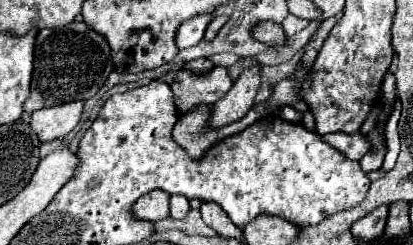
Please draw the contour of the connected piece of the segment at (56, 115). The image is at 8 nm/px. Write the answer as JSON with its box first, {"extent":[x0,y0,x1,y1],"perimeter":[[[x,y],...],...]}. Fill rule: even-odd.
{"extent":[28,101,84,143],"perimeter":[[[76,101],[76,103],[64,103],[58,107],[40,109],[30,115],[28,125],[42,143],[48,143],[48,141],[68,135],[78,125],[82,107],[84,107],[84,103]]]}

